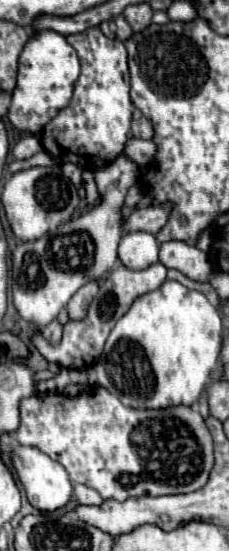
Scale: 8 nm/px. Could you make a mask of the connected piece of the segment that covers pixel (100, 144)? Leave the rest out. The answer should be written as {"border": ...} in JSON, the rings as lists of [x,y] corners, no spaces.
{"border":[[[88,28],[80,34],[72,34],[66,38],[68,44],[78,52],[80,58],[80,78],[74,88],[74,96],[68,108],[60,110],[58,116],[48,122],[42,130],[42,148],[52,154],[58,162],[70,160],[84,170],[96,170],[114,162],[116,156],[122,154],[124,144],[128,140],[130,120],[132,120],[132,102],[130,102],[130,74],[124,42],[106,38],[98,28]]]}

